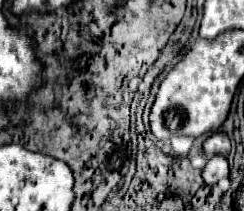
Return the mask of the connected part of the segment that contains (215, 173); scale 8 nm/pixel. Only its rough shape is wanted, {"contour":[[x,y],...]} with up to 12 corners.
{"contour":[[220,154],[208,158],[202,178],[216,184],[228,176],[228,160]]}

